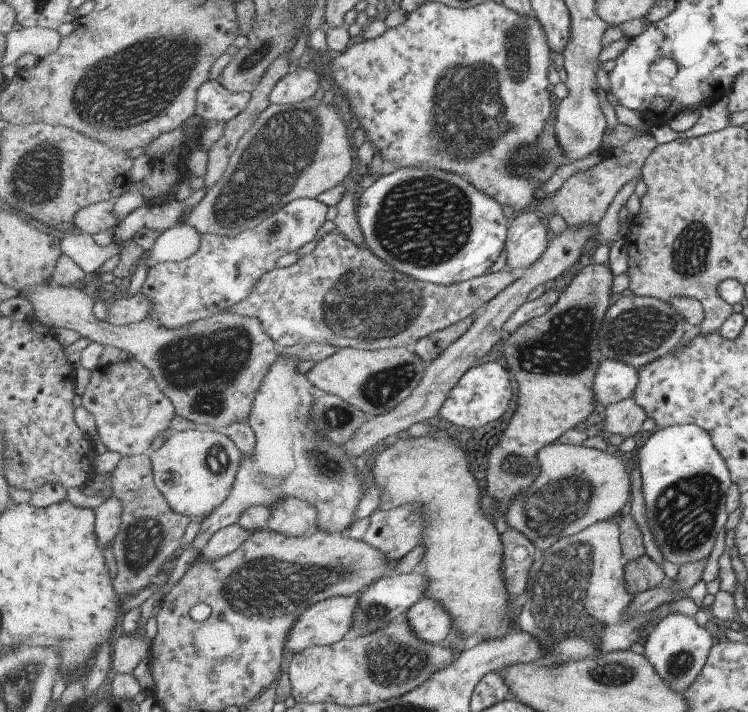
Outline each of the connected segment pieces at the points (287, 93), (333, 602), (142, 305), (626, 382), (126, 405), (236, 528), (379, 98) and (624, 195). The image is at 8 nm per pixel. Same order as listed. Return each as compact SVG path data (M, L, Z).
M308 64L305 70L293 71L284 77L269 97L272 105L295 105L314 98L318 88L320 76L312 65Z
M360 594L350 597L336 597L309 608L293 626L287 638L285 650L288 653L296 652L298 654L316 645L333 645L344 640L350 635L354 626L354 617L356 609L359 607L360 597Z
M143 292L131 299L113 299L109 304L107 320L112 324L131 325L149 318L150 300Z
M613 360L601 361L600 370L593 380L594 402L605 407L620 402L632 396L638 382L639 372L632 365Z
M108 345L104 348L99 363L92 372L92 379L83 396L82 406L88 408L96 417L104 444L112 451L118 450L122 456L148 454L154 440L160 434L168 431L176 418L177 408L173 400L170 400L170 397L158 384L154 373L150 372L150 369L134 353L116 345Z
M241 522L226 527L212 537L207 549L201 554L202 559L215 561L228 556L238 550L256 532L256 529L244 528Z
M495 1L484 3L473 9L457 9L444 3L432 2L425 4L420 10L408 14L405 23L387 29L387 31L375 39L354 41L343 53L333 60L331 76L339 88L347 94L351 103L353 116L359 120L359 128L365 131L365 141L370 141L374 154L378 153L385 165L383 174L390 174L398 168L406 167L430 167L443 171L461 174L463 177L472 178L476 188L479 188L490 198L497 200L502 206L512 206L516 212L526 210L534 200L543 197L542 188L545 182L536 177L522 176L515 173L516 157L520 149L526 145L536 144L544 134L548 120L554 116L552 92L550 92L550 70L553 67L553 48L549 37L544 30L539 18L531 19L521 15L507 7L504 2L496 4Z
M641 176L630 180L612 200L612 204L608 206L606 214L602 217L602 220L598 222L598 240L599 243L606 243L610 247L610 244L620 238L619 235L619 218L618 214L622 207L627 202L627 199L634 193L636 182L641 179Z

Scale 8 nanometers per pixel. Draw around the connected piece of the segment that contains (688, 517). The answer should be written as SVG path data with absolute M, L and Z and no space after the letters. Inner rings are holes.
M676 425L660 429L645 440L638 453L637 465L642 479L641 490L648 528L663 558L678 566L707 561L716 544L718 532L726 524L729 515L726 511L726 490L732 483L728 467L709 433L696 425Z

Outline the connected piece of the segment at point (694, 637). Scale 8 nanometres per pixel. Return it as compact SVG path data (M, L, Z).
M670 613L658 621L646 634L644 641L644 656L650 661L660 679L675 693L682 693L697 676L707 659L712 645L717 641L712 626L699 626L693 617L680 613Z

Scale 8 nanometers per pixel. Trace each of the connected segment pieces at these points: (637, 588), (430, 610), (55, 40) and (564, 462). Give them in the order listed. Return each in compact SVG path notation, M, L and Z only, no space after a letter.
M642 555L635 561L626 561L623 568L624 580L628 580L628 591L639 594L657 589L666 580L664 571L648 555Z
M424 598L406 612L411 629L423 641L441 645L454 626L451 614L435 599Z
M19 27L10 34L10 52L6 54L6 64L20 62L26 54L36 54L43 59L54 54L62 44L63 36L57 29L42 27Z
M551 444L539 456L542 472L532 487L518 493L509 506L509 525L530 537L540 549L547 551L560 539L580 534L593 524L619 516L626 503L631 500L630 475L622 464L621 453L610 449L601 452L597 449L577 445Z

